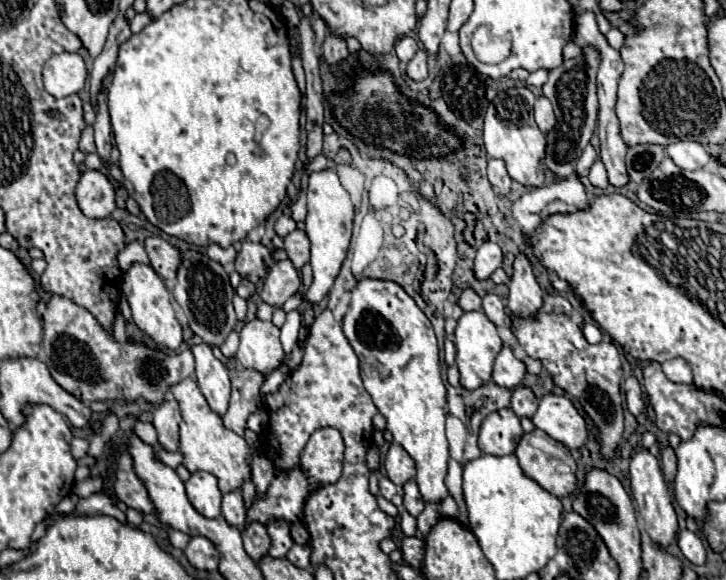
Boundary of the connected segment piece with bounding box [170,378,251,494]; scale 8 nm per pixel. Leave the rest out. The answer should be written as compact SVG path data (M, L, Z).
M185 378L179 384L175 384L170 388L175 396L175 400L179 402L181 408L181 446L179 450L183 452L185 460L183 466L189 472L197 472L197 470L205 470L217 476L219 480L219 490L225 492L233 492L239 490L243 482L251 480L251 466L249 466L249 456L251 456L251 448L249 444L243 440L243 436L235 434L233 430L223 426L221 416L217 416L205 396L201 394L197 382L193 378Z

